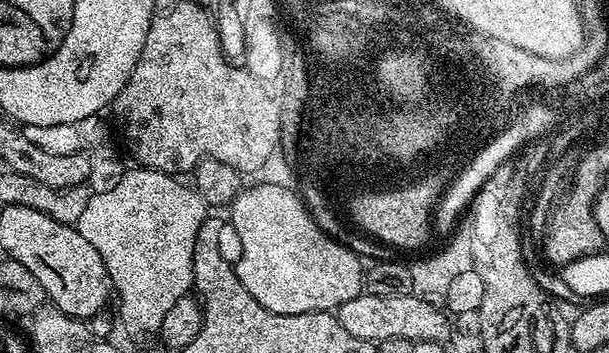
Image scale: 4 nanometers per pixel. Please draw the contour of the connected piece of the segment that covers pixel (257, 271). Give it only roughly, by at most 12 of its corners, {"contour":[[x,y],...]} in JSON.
{"contour":[[292,187],[233,200],[237,277],[275,314],[333,312],[366,269]]}

